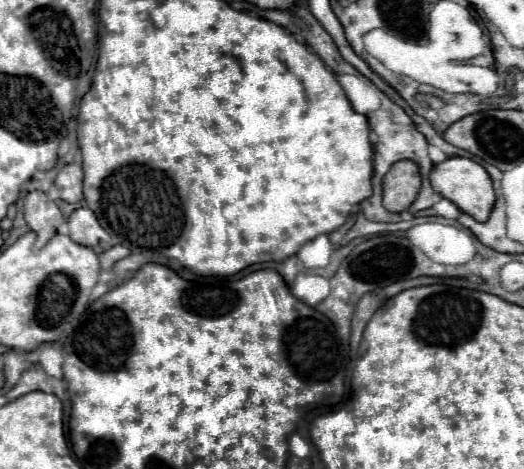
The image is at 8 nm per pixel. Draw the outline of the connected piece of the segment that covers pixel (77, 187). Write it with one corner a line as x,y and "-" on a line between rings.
69,163
63,165
55,177
55,187
61,193
61,199
67,203
81,203
83,201
83,171
79,163

